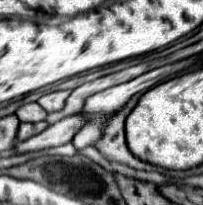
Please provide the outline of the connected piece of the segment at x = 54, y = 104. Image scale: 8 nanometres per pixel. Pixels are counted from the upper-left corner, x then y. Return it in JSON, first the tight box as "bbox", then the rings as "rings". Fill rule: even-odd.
{"bbox":[37,90,71,112],"rings":[[[63,90],[63,92],[51,92],[51,94],[45,94],[41,96],[37,102],[47,110],[47,112],[55,112],[55,110],[61,110],[65,106],[65,100],[67,96],[71,94],[71,90]]]}

